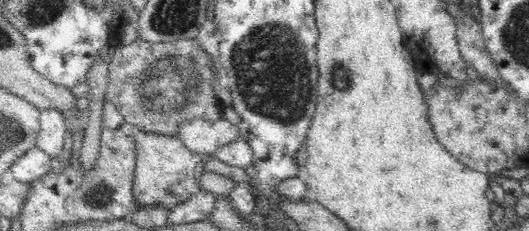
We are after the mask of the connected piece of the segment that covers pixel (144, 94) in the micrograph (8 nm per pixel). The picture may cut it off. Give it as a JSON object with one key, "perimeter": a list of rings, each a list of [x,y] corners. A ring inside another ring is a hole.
{"perimeter":[[[137,37],[132,44],[119,45],[109,68],[109,85],[106,100],[112,102],[121,113],[127,125],[143,132],[154,132],[165,136],[176,136],[186,121],[201,119],[216,122],[222,119],[223,104],[215,95],[214,83],[220,72],[214,69],[214,62],[196,38],[176,39],[171,42],[147,42]]]}

